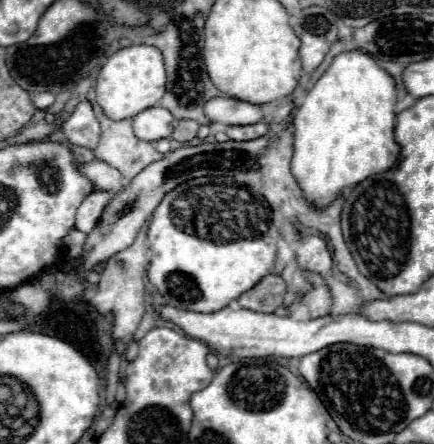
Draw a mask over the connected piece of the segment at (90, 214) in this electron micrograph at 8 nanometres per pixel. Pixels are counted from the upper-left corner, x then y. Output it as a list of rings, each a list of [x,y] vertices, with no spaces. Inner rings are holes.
[[[94,191],[82,201],[82,205],[76,211],[78,231],[88,233],[92,231],[92,227],[96,227],[96,219],[100,219],[100,211],[104,211],[108,199],[110,199],[108,191]]]

